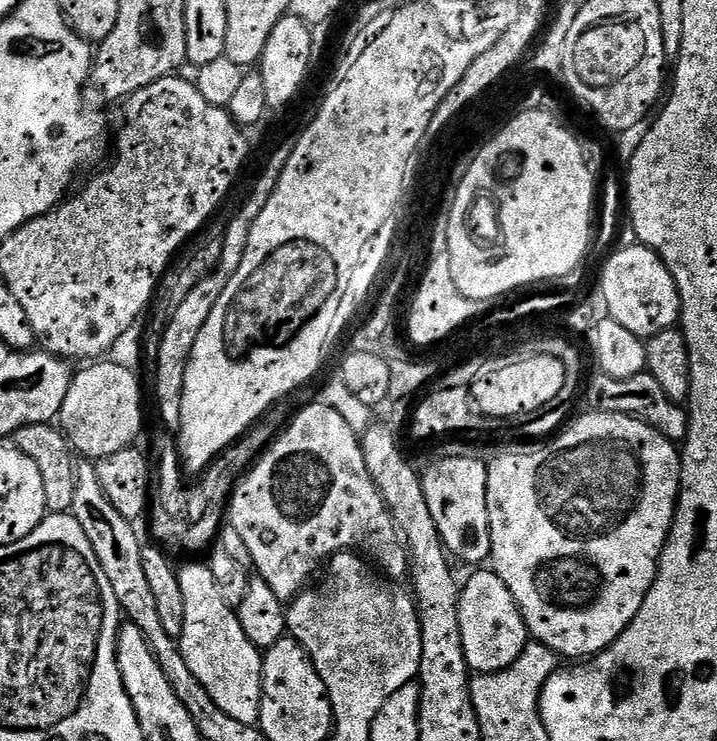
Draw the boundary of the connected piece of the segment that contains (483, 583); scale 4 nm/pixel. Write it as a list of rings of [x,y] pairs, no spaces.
[[[484,570],[473,571],[476,573],[468,581],[463,581],[460,590],[460,633],[469,669],[476,674],[510,668],[530,641],[524,615],[503,577],[495,570],[480,571]]]

